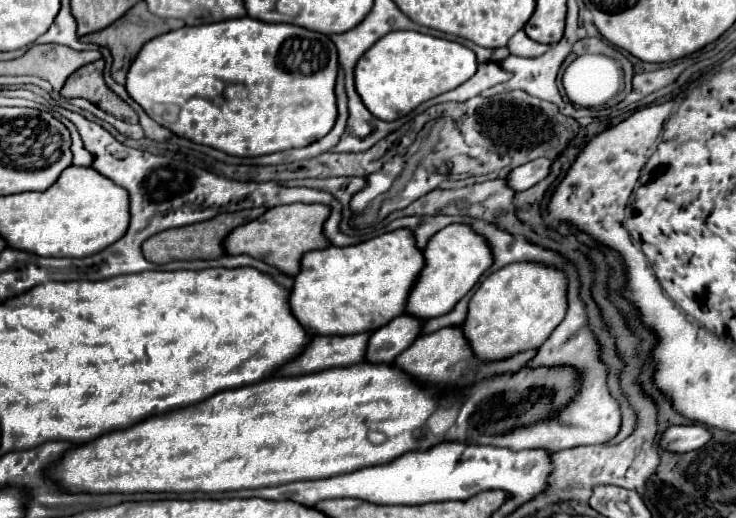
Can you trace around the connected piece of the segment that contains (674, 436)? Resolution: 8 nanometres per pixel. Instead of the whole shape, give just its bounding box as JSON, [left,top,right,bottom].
[661,425,711,453]

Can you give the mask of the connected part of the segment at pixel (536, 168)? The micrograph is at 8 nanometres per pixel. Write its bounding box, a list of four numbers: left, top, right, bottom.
[507,157,553,191]

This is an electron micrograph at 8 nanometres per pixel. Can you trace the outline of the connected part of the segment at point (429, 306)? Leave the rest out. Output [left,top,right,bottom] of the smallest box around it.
[405,223,493,317]

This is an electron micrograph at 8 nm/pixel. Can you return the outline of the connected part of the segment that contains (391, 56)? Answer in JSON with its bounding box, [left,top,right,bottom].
[355,31,477,121]

